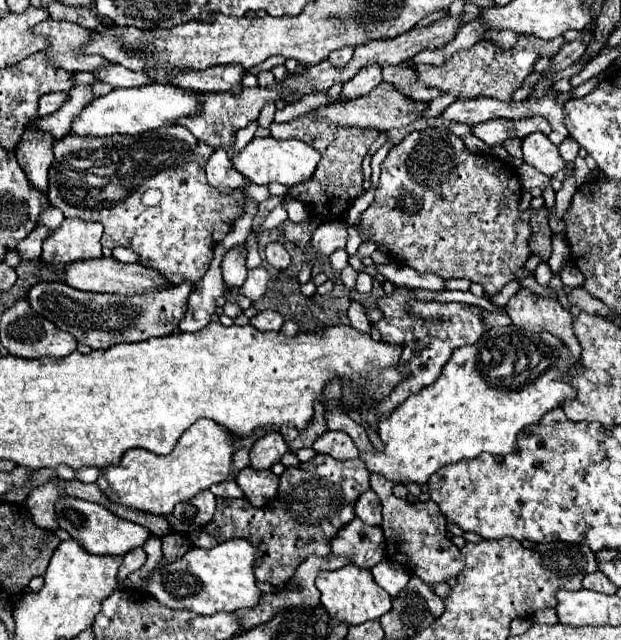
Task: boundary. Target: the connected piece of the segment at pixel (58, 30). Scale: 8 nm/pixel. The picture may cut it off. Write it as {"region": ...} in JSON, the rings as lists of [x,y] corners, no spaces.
{"region":[[[49,18],[37,24],[33,30],[35,34],[51,38],[47,54],[53,66],[73,70],[73,72],[93,72],[95,66],[111,66],[111,62],[107,62],[105,58],[87,56],[79,52],[83,46],[87,46],[87,42],[91,42],[91,36],[93,36],[93,32],[89,32],[87,28],[81,28],[79,24],[57,22]]]}

